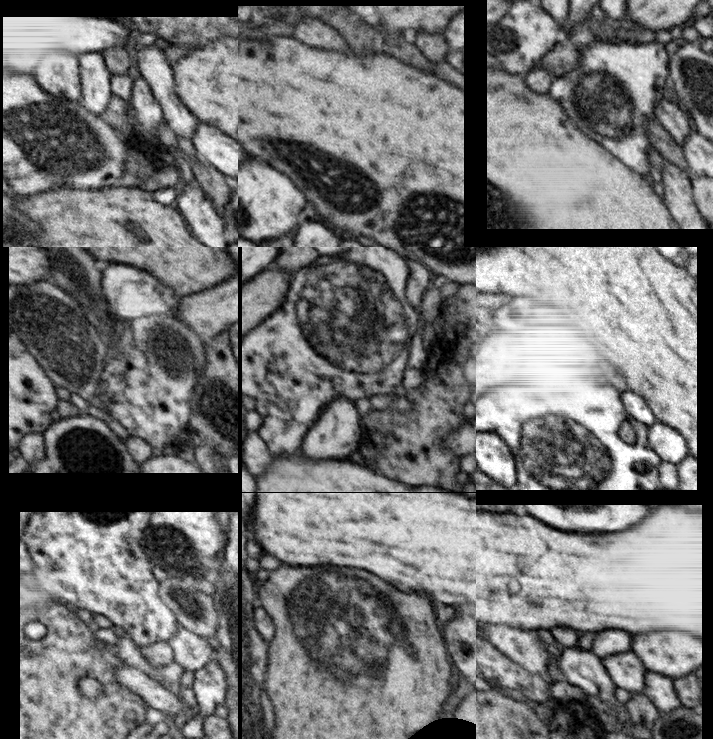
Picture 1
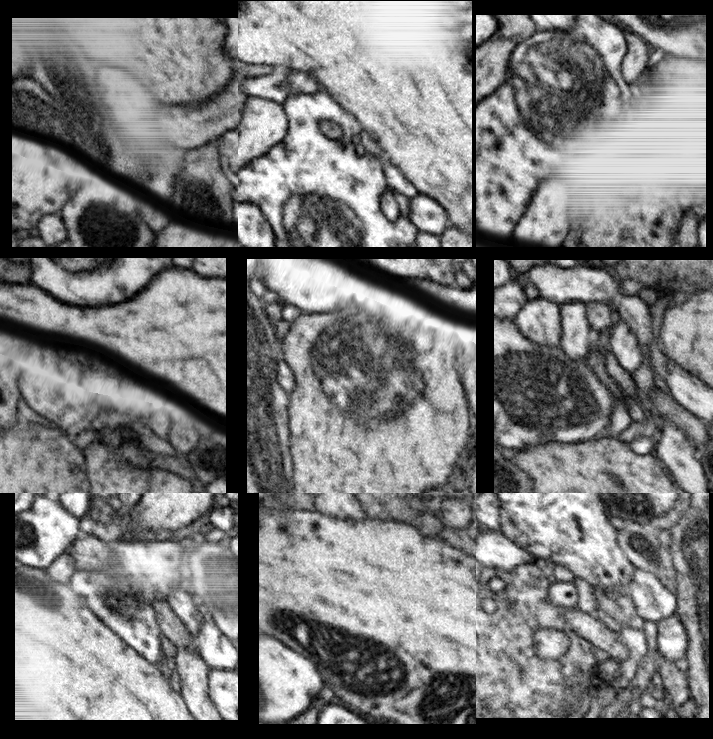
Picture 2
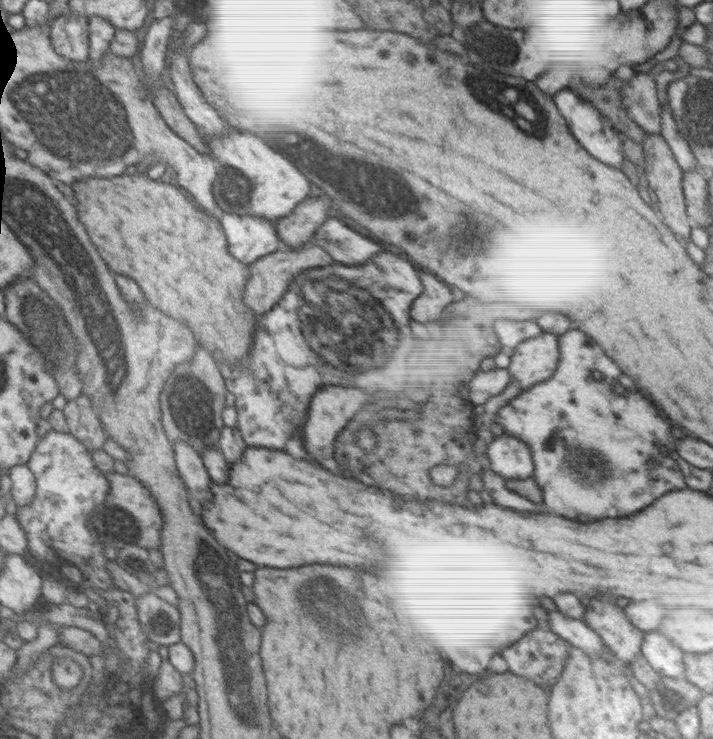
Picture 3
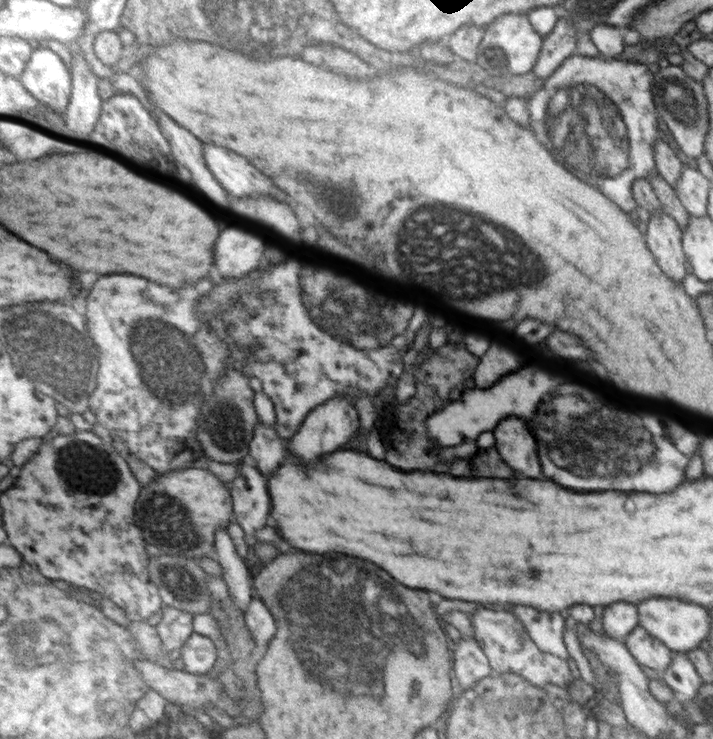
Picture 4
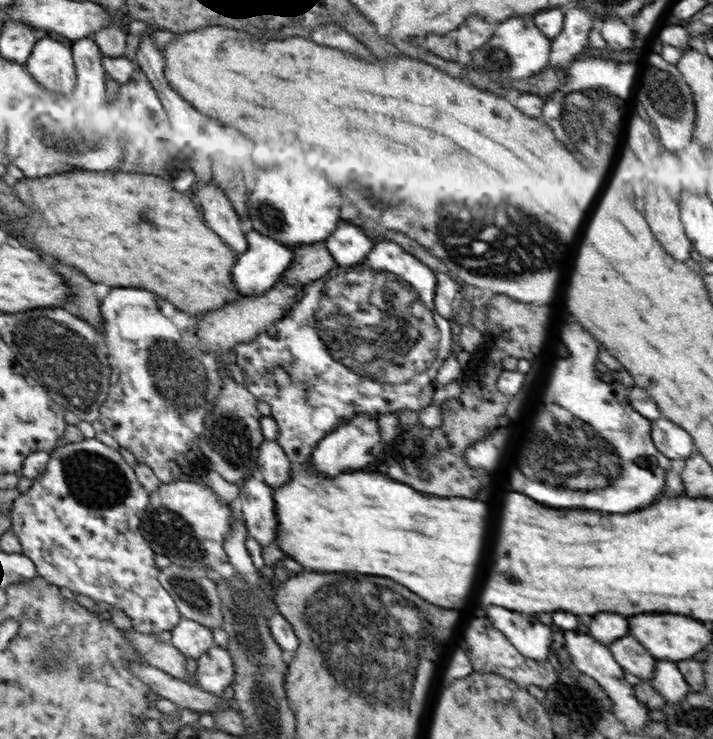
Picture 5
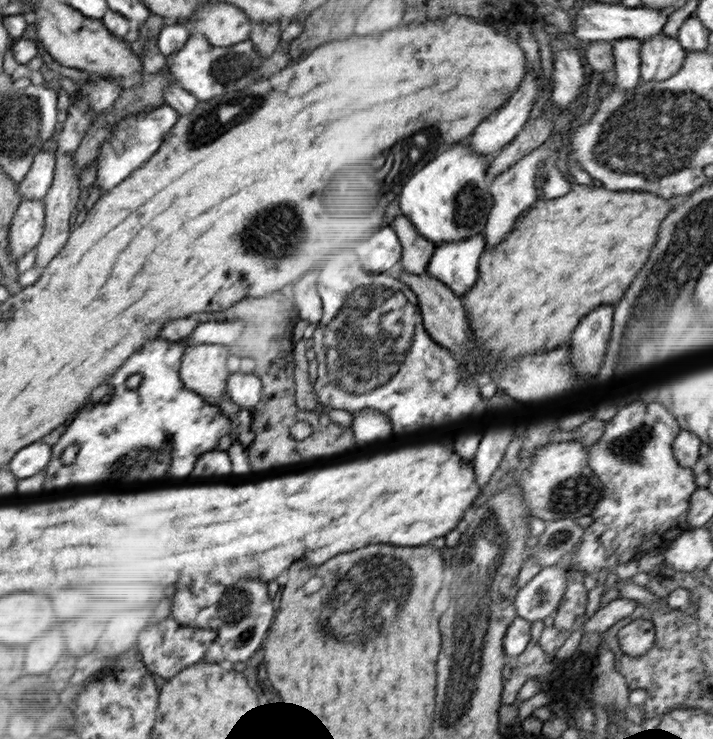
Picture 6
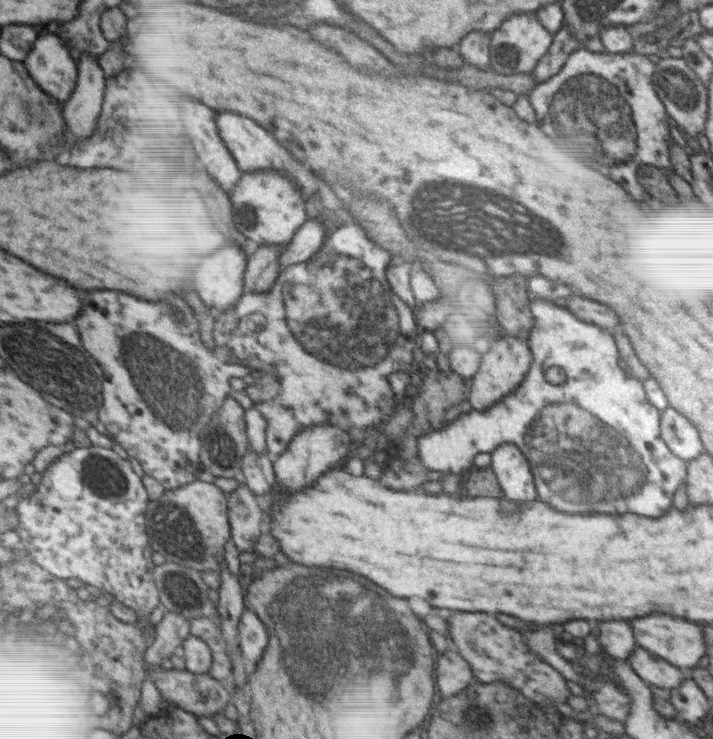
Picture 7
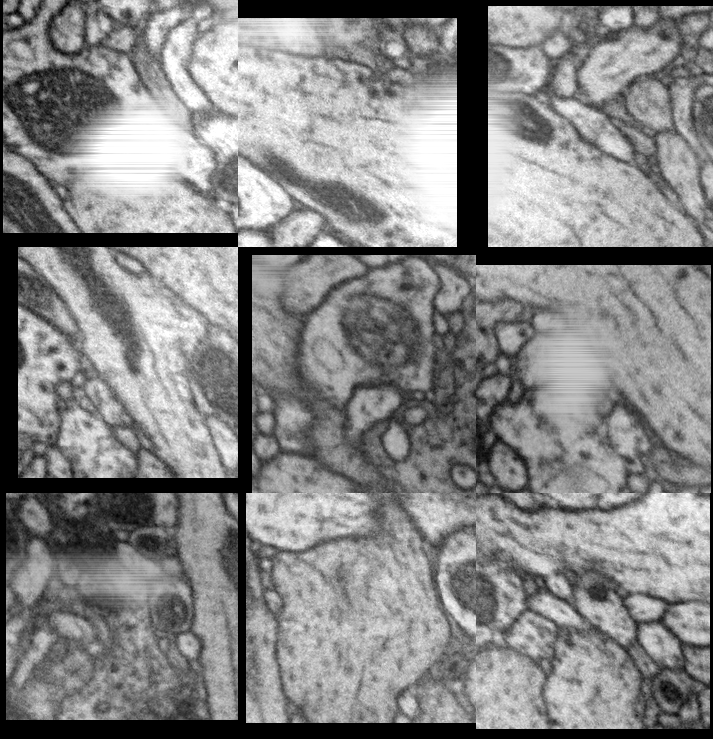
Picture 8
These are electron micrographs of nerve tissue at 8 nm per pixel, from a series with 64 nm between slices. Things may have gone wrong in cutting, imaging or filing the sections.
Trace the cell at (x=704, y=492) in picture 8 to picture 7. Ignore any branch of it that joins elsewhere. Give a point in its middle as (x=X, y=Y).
(x=705, y=483)

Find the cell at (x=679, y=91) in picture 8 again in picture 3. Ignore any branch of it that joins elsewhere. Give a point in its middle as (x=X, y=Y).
(x=679, y=148)

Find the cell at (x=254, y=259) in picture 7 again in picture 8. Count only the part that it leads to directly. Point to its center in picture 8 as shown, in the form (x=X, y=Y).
(x=295, y=234)

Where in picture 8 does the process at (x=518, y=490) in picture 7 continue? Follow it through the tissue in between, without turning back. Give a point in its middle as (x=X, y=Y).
(x=510, y=471)

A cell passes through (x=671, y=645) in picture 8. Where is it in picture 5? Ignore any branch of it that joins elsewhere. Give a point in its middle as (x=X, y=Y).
(x=670, y=680)

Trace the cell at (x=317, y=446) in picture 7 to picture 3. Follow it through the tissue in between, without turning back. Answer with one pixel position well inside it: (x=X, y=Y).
(x=331, y=411)

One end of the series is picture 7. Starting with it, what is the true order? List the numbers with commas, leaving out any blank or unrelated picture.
7, 4, 5, 1, 2, 6, 3, 8

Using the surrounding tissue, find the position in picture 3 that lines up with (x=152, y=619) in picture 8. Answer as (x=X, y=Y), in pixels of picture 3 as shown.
(x=141, y=630)

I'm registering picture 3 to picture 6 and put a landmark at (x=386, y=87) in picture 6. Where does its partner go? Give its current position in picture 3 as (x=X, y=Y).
(x=325, y=85)

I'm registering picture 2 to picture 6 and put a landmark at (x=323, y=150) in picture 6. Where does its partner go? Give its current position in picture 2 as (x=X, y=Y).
(x=401, y=624)

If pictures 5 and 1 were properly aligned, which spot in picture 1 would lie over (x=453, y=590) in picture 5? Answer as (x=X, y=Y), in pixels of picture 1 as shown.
(x=424, y=580)

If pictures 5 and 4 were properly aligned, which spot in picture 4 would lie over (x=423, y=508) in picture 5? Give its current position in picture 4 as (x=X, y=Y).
(x=398, y=483)

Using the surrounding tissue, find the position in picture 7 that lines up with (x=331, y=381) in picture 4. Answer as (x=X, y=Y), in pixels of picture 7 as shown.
(x=320, y=402)

